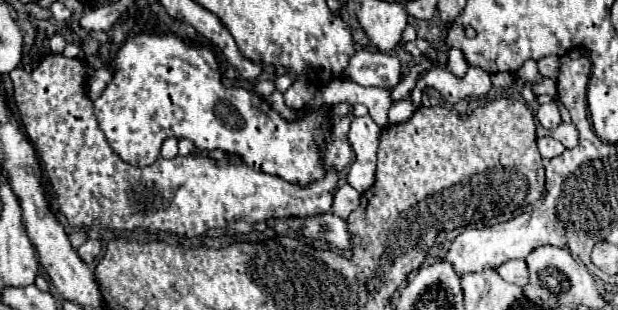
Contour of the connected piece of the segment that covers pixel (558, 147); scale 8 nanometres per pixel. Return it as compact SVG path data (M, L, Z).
M543 136L543 138L537 138L537 148L539 148L539 154L543 156L543 158L547 158L547 160L551 160L553 156L559 156L559 154L563 154L563 144L561 142L557 142L557 140L553 140L551 136Z

